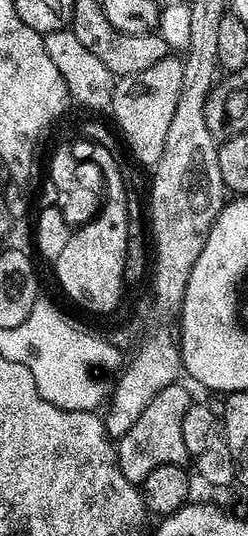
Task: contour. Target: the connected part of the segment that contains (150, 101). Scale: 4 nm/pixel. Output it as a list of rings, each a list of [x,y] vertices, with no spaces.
[[[169,54],[161,62],[153,62],[149,70],[141,74],[121,76],[116,79],[109,115],[115,119],[127,148],[147,166],[153,166],[161,158],[165,146],[165,134],[169,134],[169,122],[173,122],[173,110],[183,81],[183,60]]]

